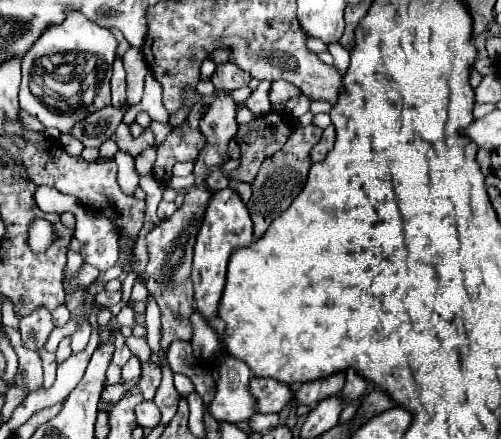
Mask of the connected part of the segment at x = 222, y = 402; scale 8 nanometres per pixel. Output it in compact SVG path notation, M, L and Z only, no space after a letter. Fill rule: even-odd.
M224 355L218 359L212 375L216 379L216 395L206 411L224 423L248 421L254 415L254 397L248 391L250 367L232 355Z

